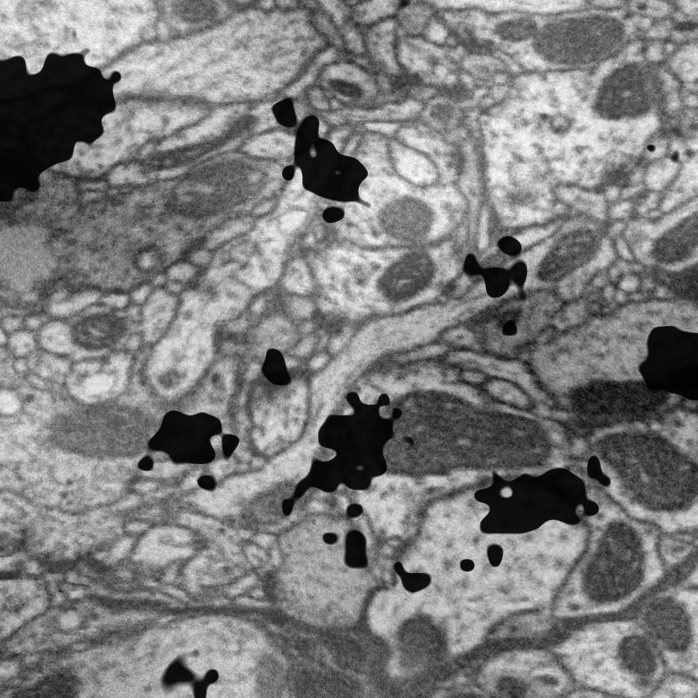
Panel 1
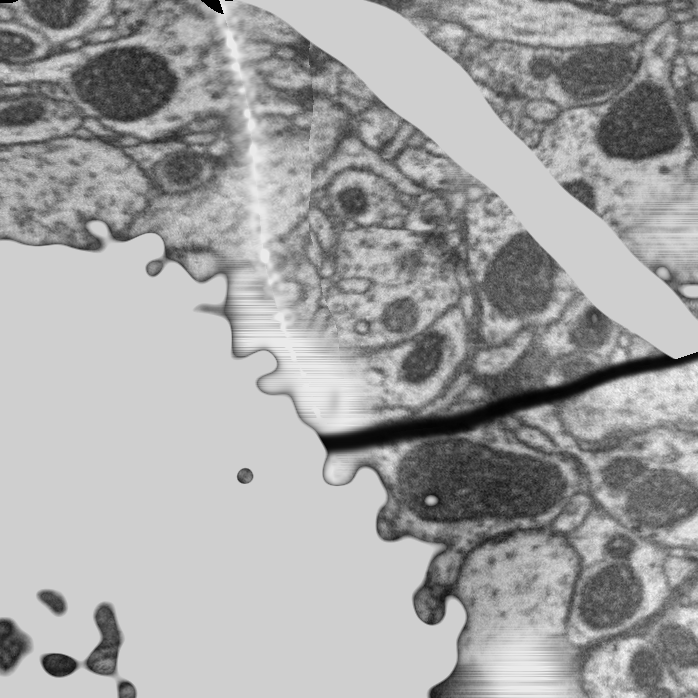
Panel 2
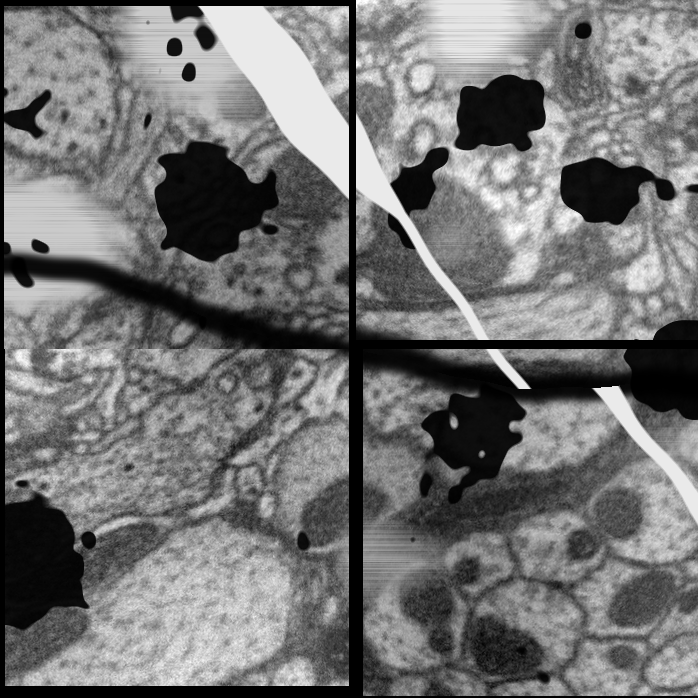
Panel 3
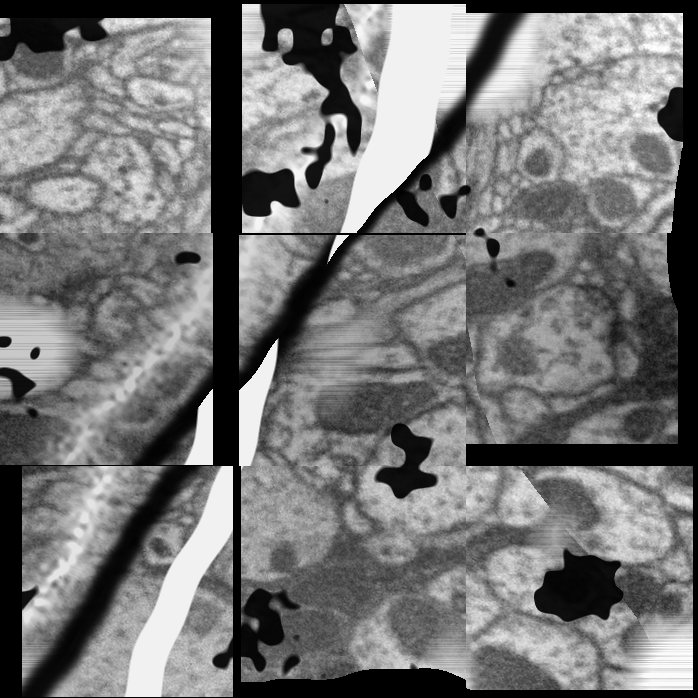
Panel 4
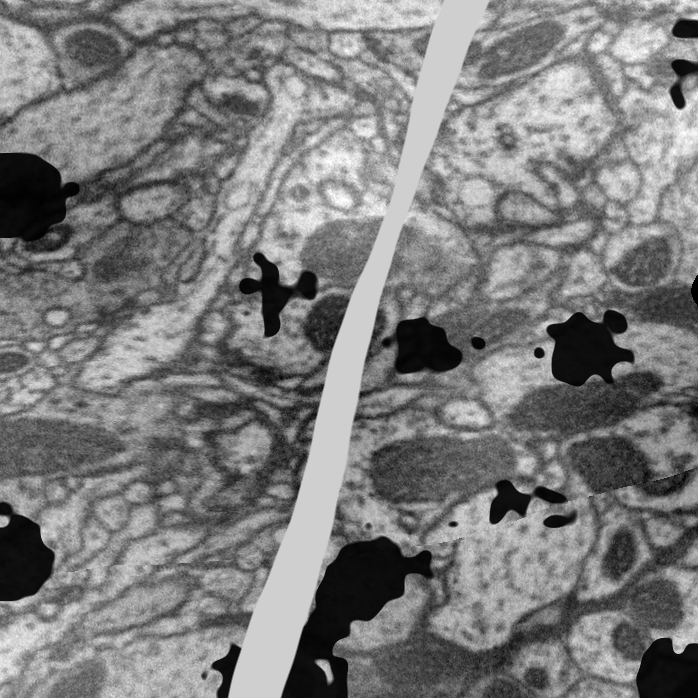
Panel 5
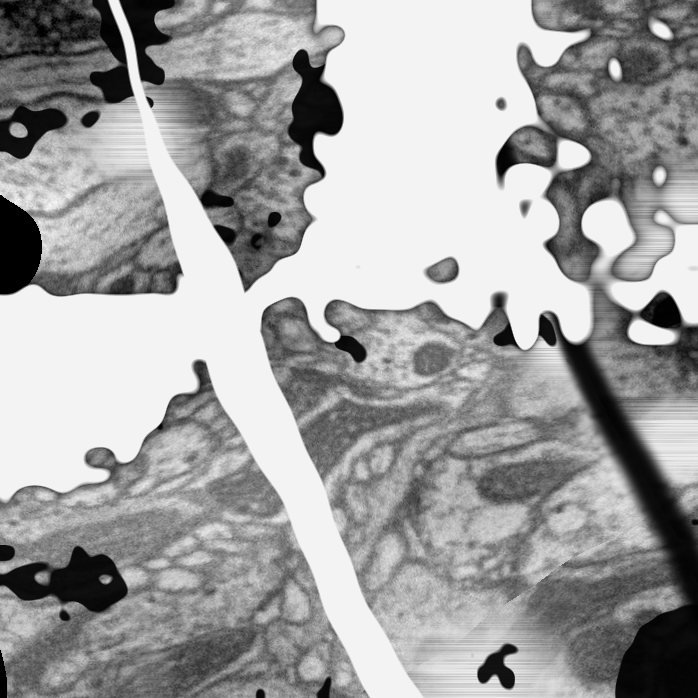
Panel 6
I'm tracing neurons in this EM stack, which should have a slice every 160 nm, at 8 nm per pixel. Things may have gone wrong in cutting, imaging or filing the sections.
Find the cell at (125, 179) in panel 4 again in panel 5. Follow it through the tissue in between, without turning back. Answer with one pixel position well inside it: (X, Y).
(197, 213)

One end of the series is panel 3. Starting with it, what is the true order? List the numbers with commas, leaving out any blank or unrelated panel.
3, 6, 4, 5, 1, 2

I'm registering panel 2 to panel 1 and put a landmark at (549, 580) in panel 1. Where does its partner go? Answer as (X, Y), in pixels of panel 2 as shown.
(562, 602)

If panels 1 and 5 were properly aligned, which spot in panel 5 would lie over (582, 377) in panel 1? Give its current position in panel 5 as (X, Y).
(555, 389)

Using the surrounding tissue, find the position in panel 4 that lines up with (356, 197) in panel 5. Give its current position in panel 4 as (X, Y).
(338, 157)

